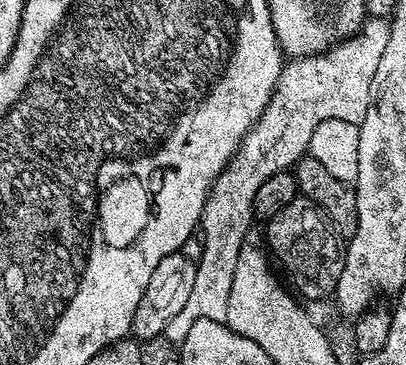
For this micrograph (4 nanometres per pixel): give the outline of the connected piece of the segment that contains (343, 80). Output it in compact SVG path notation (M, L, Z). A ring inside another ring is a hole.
M384 18L365 19L359 32L348 37L347 40L341 40L339 44L332 45L331 48L320 52L317 56L292 58L285 63L284 71L280 73L280 80L272 92L270 102L262 110L258 122L240 143L236 155L212 184L210 194L206 198L198 225L198 228L205 232L204 253L196 265L197 274L189 301L166 324L164 336L170 343L179 346L184 342L194 322L201 320L202 317L223 319L229 302L230 284L234 282L234 269L238 267L238 254L246 242L247 236L244 235L247 234L248 227L254 224L252 214L254 194L258 194L262 182L266 182L270 174L278 174L291 169L296 161L308 152L310 138L314 138L314 130L318 130L322 122L330 118L342 118L344 122L358 126L364 121L370 102L370 82L374 82L374 74L378 71L378 61L382 59L382 53L386 50L388 25L389 21Z

